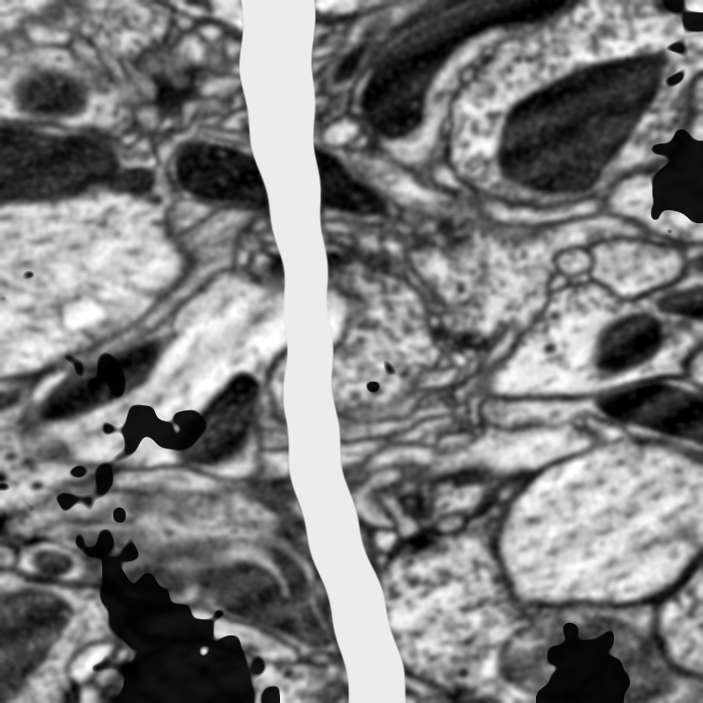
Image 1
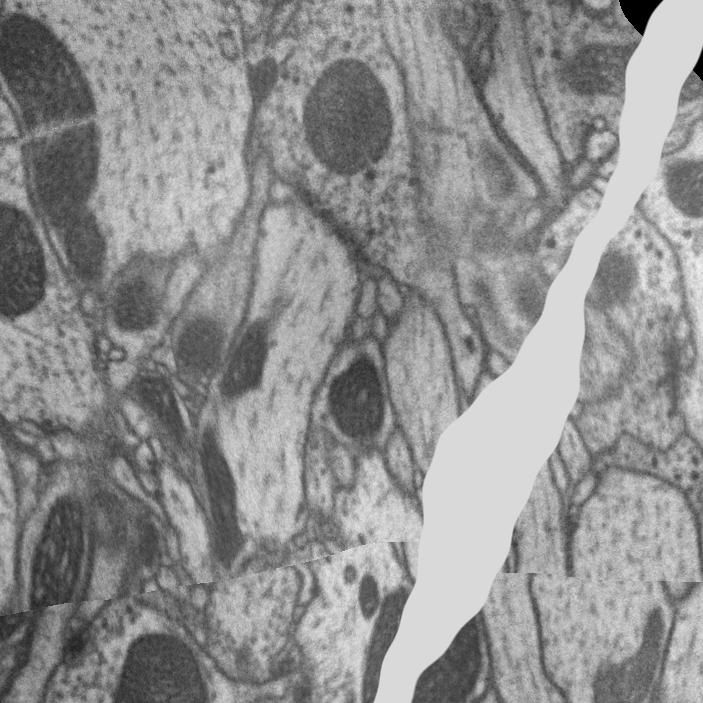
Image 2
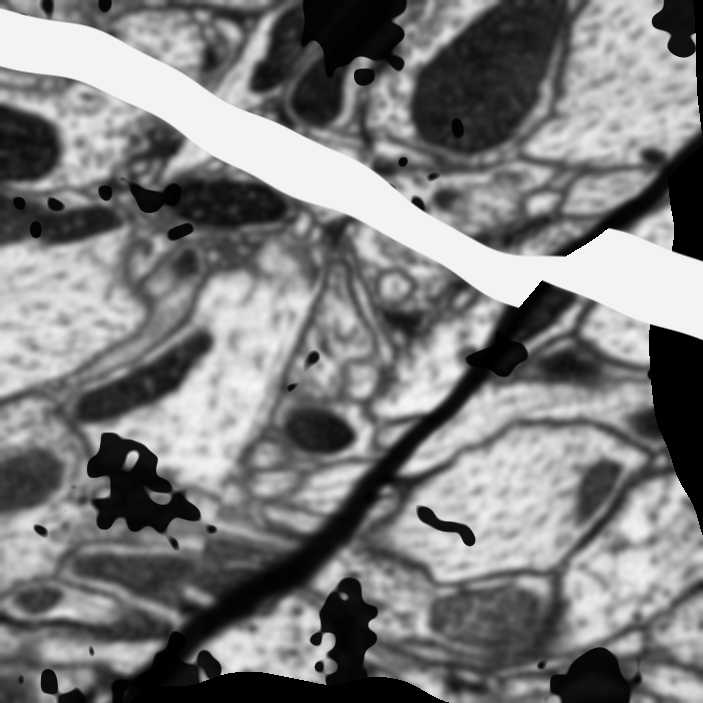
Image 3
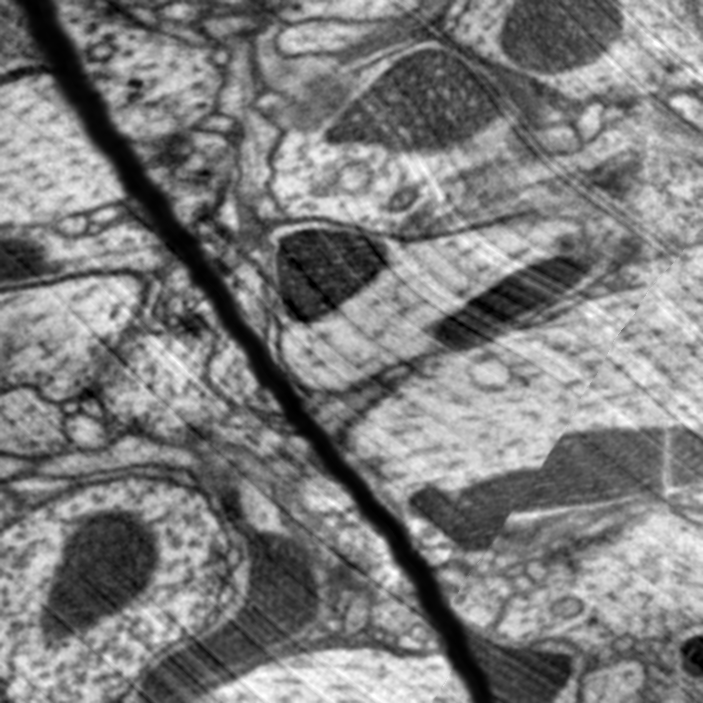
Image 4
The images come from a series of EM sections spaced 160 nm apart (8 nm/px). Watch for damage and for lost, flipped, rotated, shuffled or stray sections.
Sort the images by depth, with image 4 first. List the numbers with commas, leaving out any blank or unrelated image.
4, 1, 3, 2

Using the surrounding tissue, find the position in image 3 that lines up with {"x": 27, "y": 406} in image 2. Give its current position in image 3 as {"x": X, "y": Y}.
{"x": 183, "y": 41}

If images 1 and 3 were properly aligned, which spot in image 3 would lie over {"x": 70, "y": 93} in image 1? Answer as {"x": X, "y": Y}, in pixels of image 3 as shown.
{"x": 21, "y": 143}

